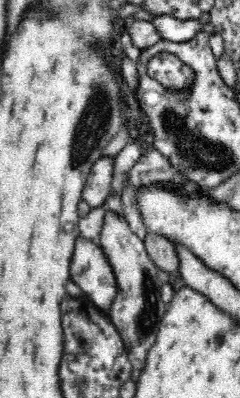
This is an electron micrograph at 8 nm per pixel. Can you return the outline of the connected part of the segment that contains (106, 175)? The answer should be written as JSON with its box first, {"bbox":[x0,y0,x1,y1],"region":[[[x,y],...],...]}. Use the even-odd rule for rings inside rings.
{"bbox":[82,158,114,208],"region":[[[99,158],[91,168],[82,191],[82,199],[91,208],[104,206],[112,187],[114,158]]]}

